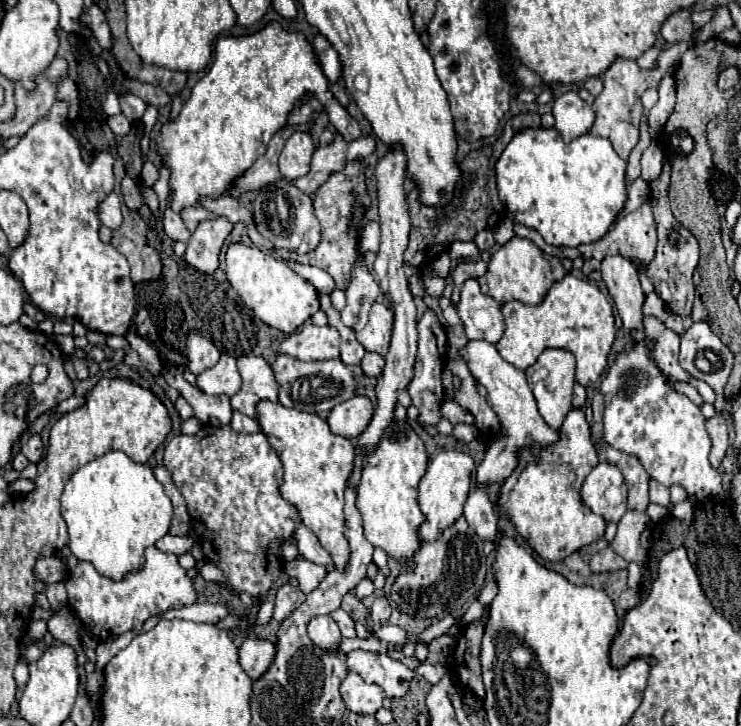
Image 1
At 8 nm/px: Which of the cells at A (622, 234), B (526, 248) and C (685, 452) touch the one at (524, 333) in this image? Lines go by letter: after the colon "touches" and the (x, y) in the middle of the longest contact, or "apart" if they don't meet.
A: apart
B: touches (538, 302)
C: touches (604, 373)

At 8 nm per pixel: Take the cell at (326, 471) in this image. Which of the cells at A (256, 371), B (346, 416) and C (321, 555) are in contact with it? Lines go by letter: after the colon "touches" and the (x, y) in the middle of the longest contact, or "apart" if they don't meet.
A: touches (262, 400)
B: touches (335, 433)
C: touches (319, 542)

